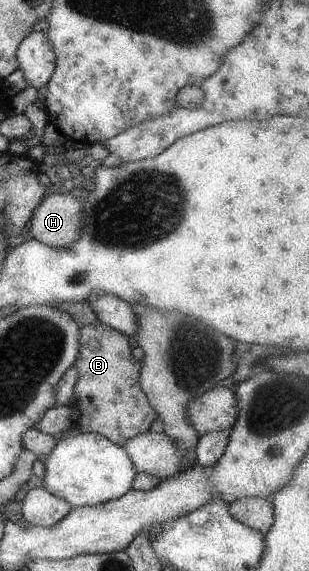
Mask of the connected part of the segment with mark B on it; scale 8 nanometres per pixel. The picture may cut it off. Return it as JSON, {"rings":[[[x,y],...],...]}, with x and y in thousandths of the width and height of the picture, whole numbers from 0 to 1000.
{"rings":[[[311,566],[291,574],[259,571],[256,608],[246,630],[236,639],[246,643],[252,662],[236,676],[236,695],[230,706],[259,723],[243,741],[262,760],[301,757],[343,765],[372,779],[398,781],[401,776],[443,760],[472,757],[489,739],[505,734],[502,718],[482,709],[469,690],[456,685],[447,665],[456,634],[430,629],[417,611],[414,590],[385,578]]]}

